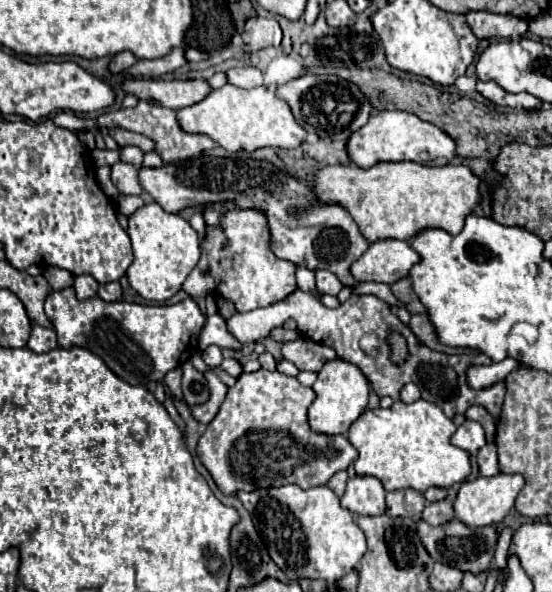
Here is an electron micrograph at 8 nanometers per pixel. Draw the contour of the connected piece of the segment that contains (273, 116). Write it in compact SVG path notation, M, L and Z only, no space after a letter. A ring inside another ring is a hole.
M226 83L206 99L178 111L178 123L188 133L204 133L226 151L256 151L260 147L294 149L306 139L306 131L296 123L292 109L276 97L276 85L240 89Z

